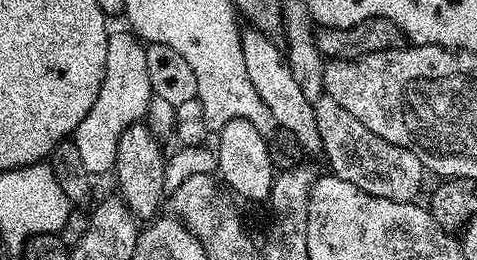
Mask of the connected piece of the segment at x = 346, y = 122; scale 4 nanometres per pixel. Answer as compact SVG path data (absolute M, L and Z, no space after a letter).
M325 93L314 100L314 105L317 127L323 141L322 152L327 155L327 161L331 165L330 174L385 201L409 203L416 198L415 194L423 187L425 168L413 152L385 141L385 137L377 137L373 129L365 129L365 125L361 125L361 121L357 121L353 113L337 105L337 101L333 101L333 97Z

